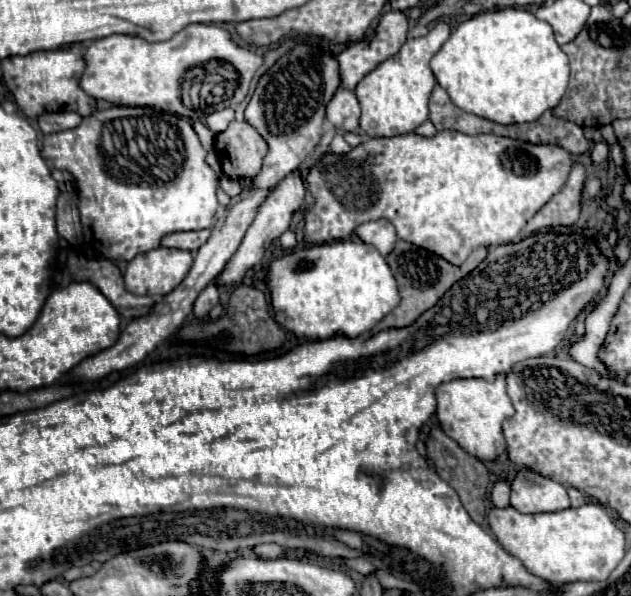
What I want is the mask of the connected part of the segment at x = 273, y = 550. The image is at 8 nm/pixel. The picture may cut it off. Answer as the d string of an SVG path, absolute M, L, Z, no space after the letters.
M267 543L267 545L255 545L253 551L255 551L255 555L259 555L259 557L263 557L263 559L277 559L277 557L283 555L285 549L283 549L281 545Z

